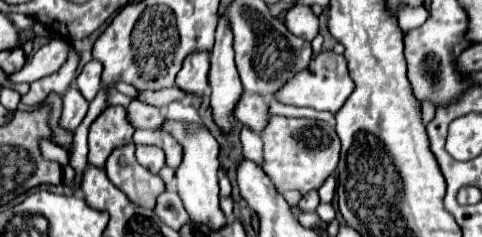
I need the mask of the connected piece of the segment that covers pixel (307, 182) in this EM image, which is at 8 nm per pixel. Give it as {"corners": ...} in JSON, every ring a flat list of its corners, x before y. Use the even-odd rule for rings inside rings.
{"corners":[[268,116,268,124,260,132,264,150,262,150,262,170,268,174,268,178,274,182,276,190,282,194,286,190,298,190,302,196,310,190,318,190,326,178,336,170,338,154,340,154,340,138,332,124,322,120,310,120,310,118,286,118,286,116]]}

